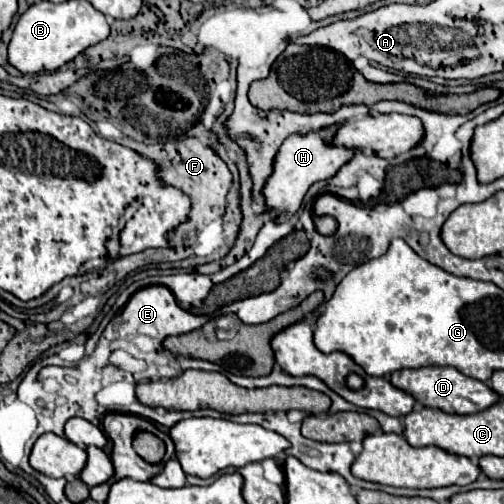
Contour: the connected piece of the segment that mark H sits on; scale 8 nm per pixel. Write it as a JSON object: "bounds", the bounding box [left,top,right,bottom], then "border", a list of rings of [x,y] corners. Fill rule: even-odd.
{"bounds":[263,129,353,223],"border":[[[321,129],[321,131],[307,133],[307,135],[291,135],[283,141],[283,145],[279,147],[279,151],[275,155],[275,167],[263,187],[265,205],[267,205],[267,211],[273,213],[273,223],[283,223],[293,213],[297,213],[307,189],[315,181],[333,177],[337,173],[337,169],[353,157],[353,151],[349,151],[345,147],[325,145],[331,137],[333,137],[331,129]]]}

